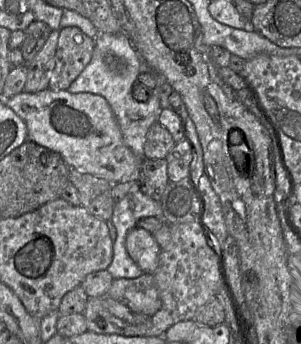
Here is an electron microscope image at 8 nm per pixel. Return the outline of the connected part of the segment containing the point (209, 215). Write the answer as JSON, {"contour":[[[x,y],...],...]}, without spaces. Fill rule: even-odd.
{"contour":[[[205,173],[199,179],[197,190],[202,199],[202,213],[196,221],[201,226],[209,243],[215,244],[217,240],[223,246],[229,233],[225,224],[220,200]]]}

